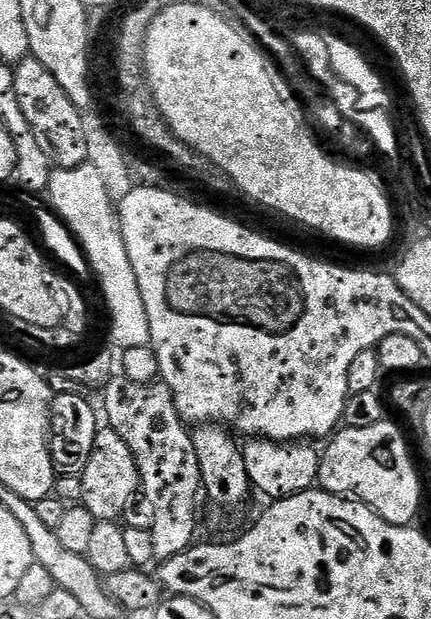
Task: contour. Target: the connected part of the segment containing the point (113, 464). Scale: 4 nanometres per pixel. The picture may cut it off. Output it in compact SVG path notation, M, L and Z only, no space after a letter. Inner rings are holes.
M104 425L97 430L94 449L90 449L90 461L86 461L86 469L80 475L80 480L84 490L80 503L102 523L119 520L130 497L141 490L140 474L130 453L130 445L126 445L126 441L122 441L112 427Z

